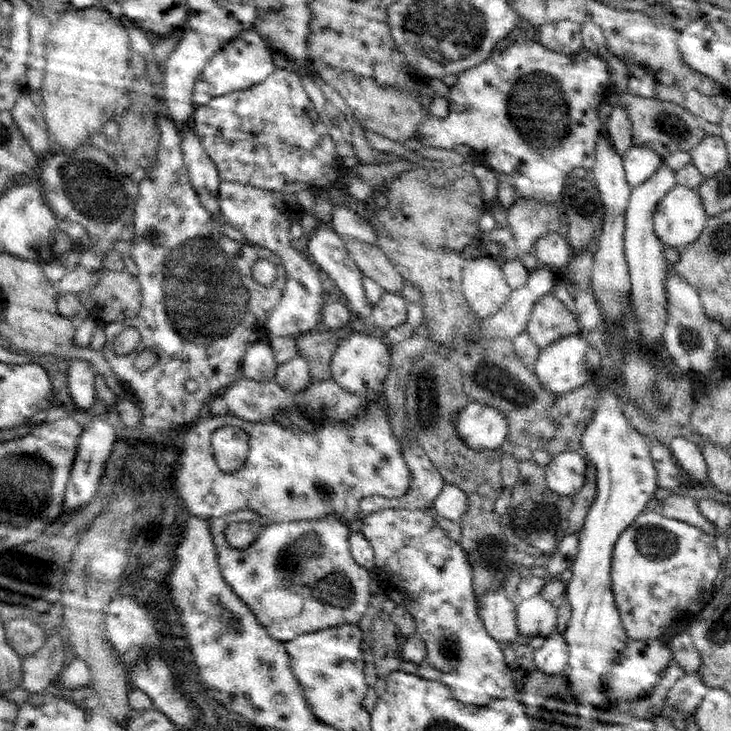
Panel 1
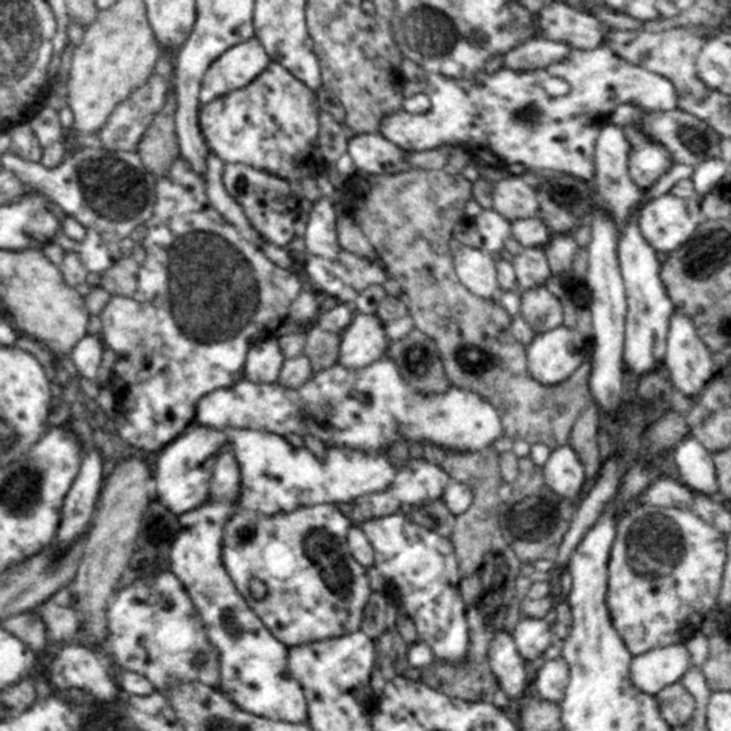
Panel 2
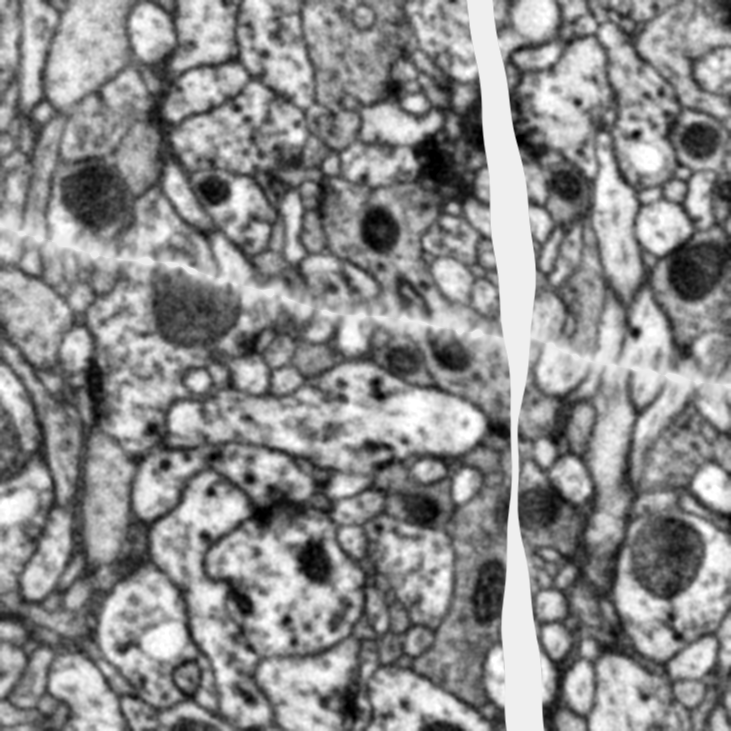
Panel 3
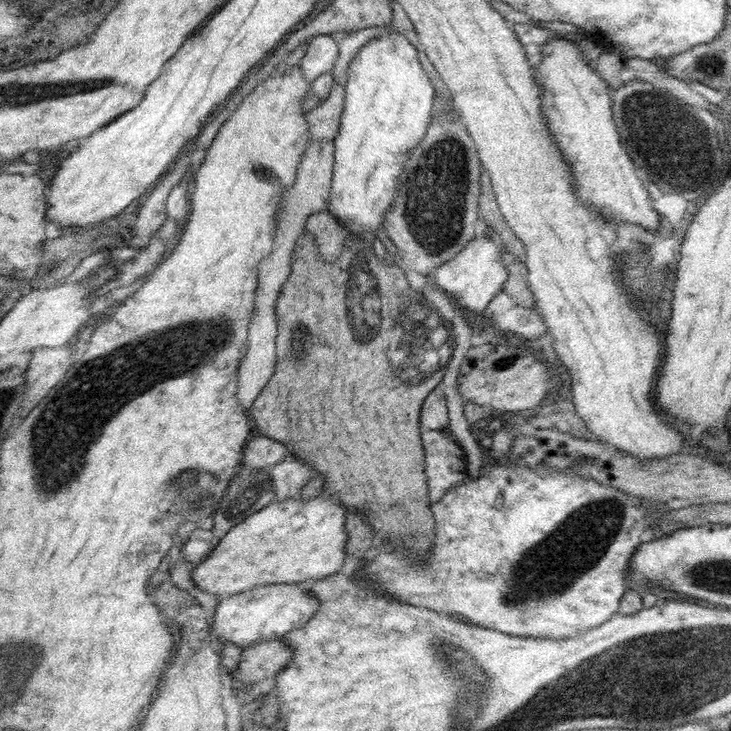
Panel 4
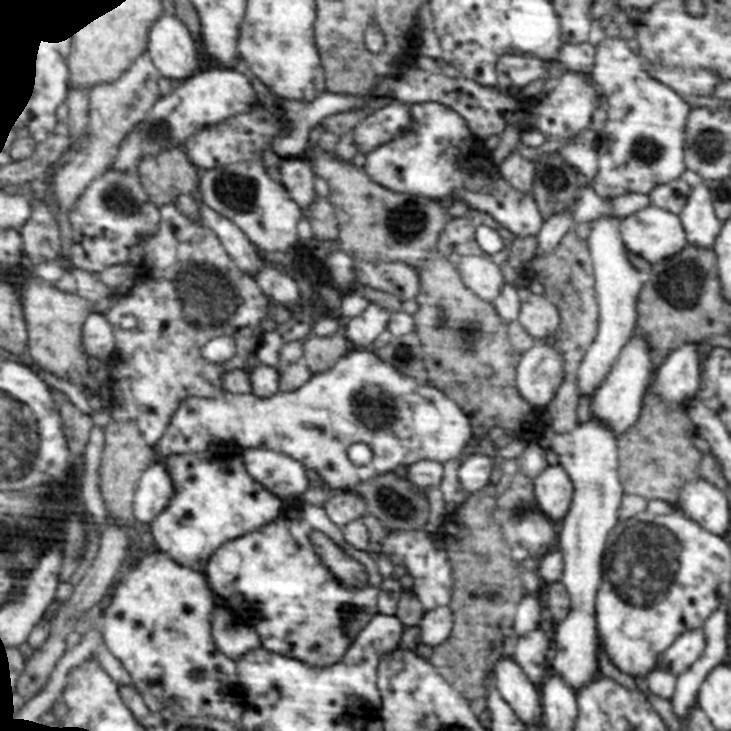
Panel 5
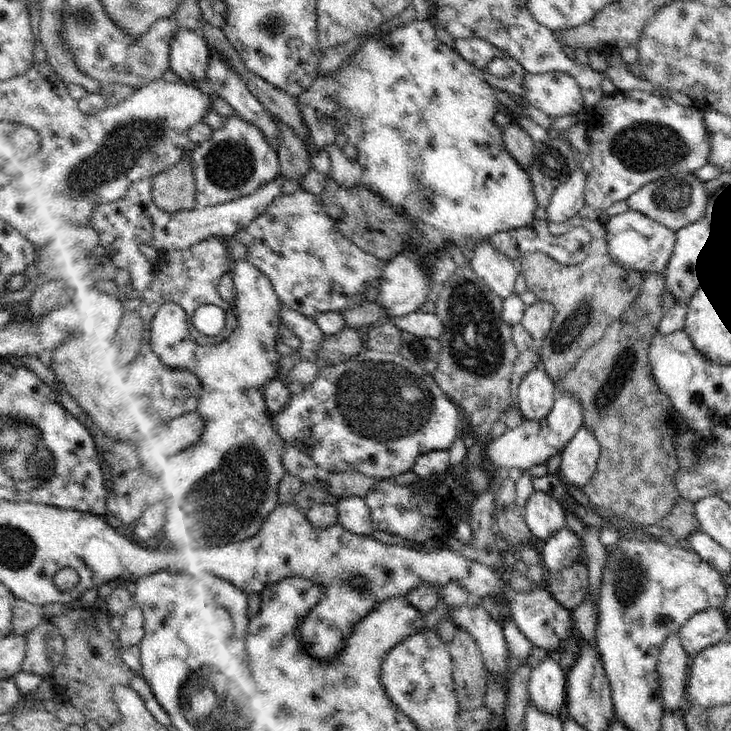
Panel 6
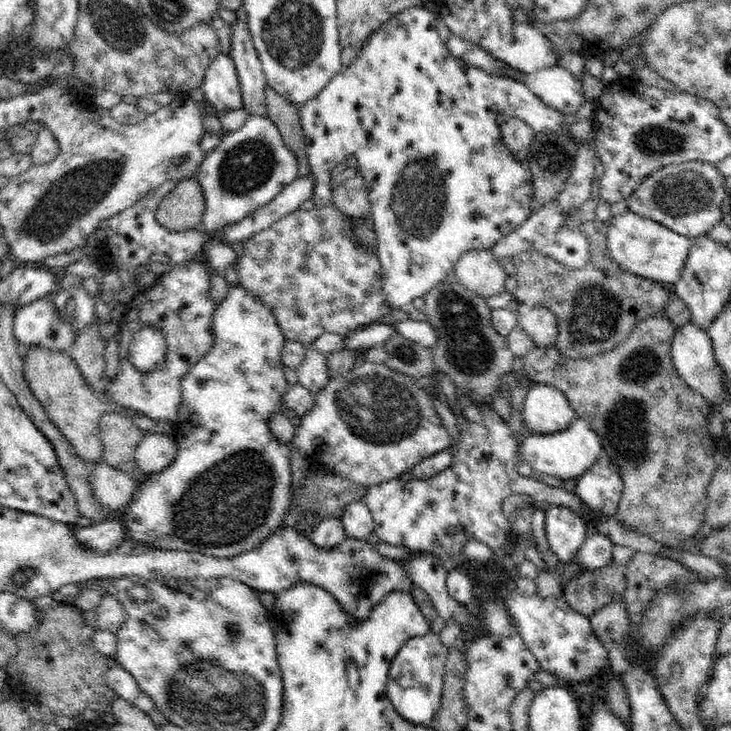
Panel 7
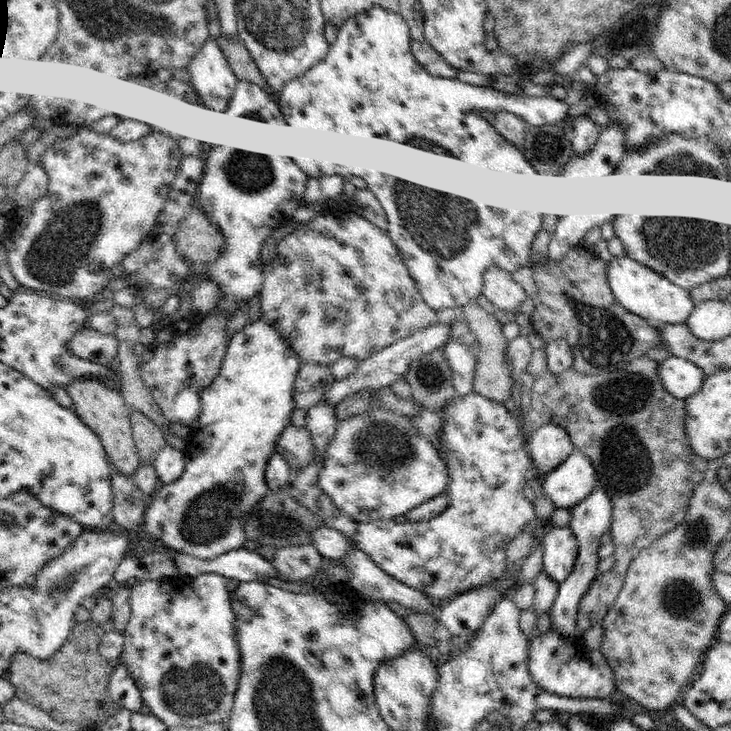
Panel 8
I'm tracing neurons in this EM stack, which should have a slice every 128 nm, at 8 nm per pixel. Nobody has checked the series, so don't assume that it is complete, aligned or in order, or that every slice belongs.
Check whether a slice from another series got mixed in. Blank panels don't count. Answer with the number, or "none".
4

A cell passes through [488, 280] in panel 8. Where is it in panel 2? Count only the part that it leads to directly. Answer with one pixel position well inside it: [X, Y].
[476, 270]

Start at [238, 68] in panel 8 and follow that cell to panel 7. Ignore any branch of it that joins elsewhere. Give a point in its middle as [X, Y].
[287, 116]

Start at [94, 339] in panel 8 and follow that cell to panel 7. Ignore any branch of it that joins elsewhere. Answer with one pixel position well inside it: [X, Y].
[35, 325]

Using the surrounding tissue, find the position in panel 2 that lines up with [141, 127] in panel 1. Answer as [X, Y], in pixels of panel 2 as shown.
[153, 125]

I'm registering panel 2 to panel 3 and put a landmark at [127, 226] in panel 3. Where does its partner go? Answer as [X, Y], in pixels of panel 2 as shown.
[157, 220]

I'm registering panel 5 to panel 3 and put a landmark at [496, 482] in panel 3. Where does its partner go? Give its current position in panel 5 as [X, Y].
[492, 480]

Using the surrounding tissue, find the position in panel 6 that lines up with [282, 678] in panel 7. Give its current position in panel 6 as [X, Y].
[254, 673]

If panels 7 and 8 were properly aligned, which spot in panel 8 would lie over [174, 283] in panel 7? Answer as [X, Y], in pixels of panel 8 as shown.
[196, 302]

